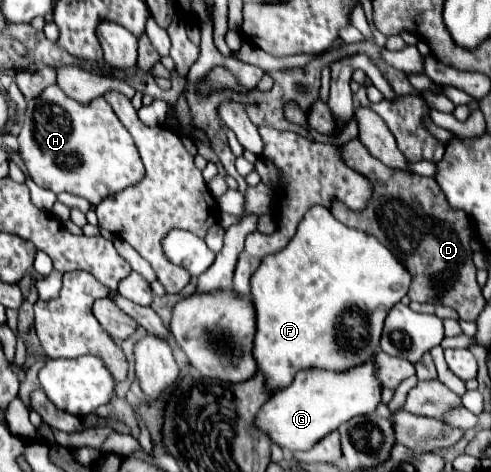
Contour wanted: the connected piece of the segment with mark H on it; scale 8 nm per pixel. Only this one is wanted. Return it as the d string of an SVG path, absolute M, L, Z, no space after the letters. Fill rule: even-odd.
M57 84L39 98L27 102L25 122L17 136L19 154L35 184L59 192L69 192L99 204L109 194L135 186L145 176L145 166L137 154L131 134L125 130L105 98L81 104L69 98Z

